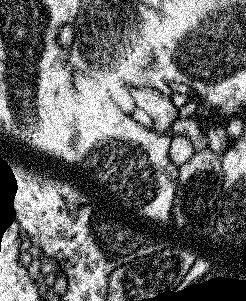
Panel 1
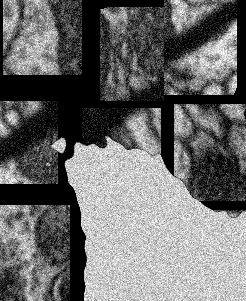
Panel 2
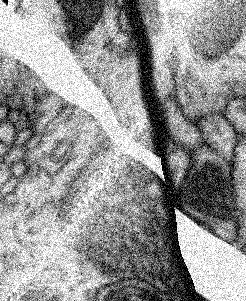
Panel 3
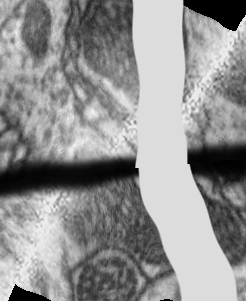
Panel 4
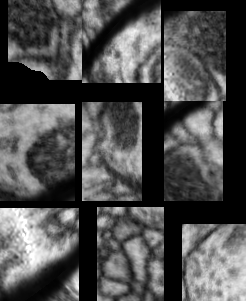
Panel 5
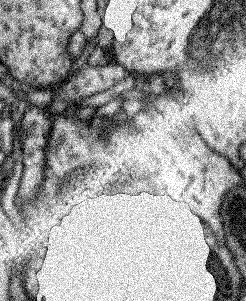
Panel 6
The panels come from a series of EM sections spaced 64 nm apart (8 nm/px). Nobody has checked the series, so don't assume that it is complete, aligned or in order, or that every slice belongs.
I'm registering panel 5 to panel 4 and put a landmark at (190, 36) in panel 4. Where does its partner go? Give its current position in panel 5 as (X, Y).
(2, 117)

